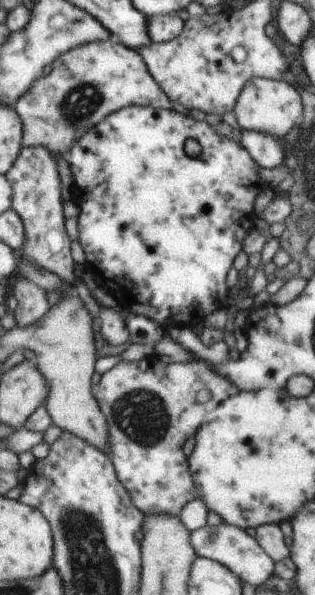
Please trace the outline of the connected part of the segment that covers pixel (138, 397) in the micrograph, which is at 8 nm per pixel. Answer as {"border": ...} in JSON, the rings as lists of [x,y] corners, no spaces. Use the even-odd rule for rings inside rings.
{"border":[[[154,357],[145,363],[121,362],[101,375],[94,398],[106,417],[108,457],[113,462],[118,480],[138,510],[180,516],[184,506],[197,498],[182,444],[194,436],[208,412],[214,412],[220,402],[240,391],[230,379],[219,375],[202,361],[163,363]],[[200,390],[210,392],[206,404],[196,401]]]}

